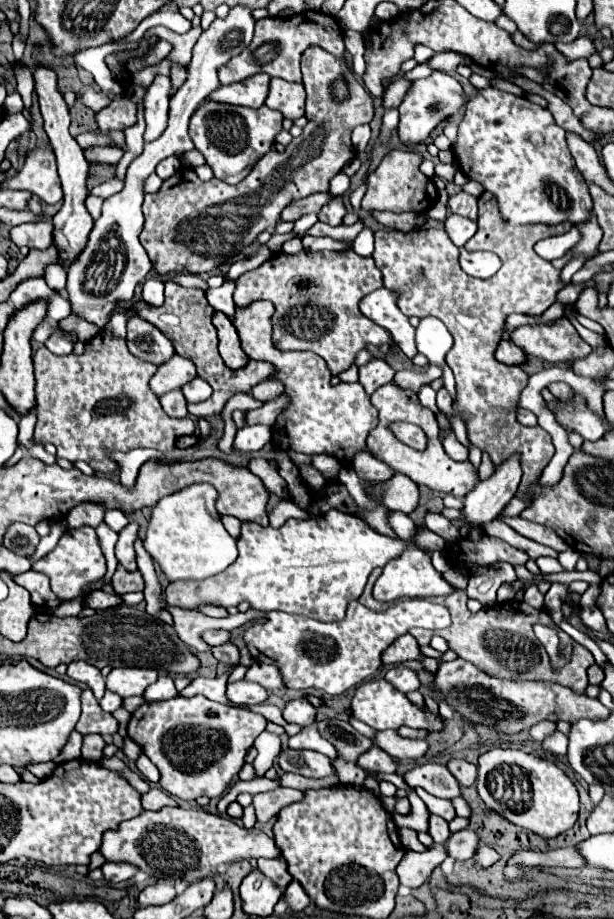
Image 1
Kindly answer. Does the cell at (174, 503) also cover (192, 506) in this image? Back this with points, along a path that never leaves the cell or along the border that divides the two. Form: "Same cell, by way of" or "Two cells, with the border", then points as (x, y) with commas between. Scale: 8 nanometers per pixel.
Same cell, by way of (183, 504)

